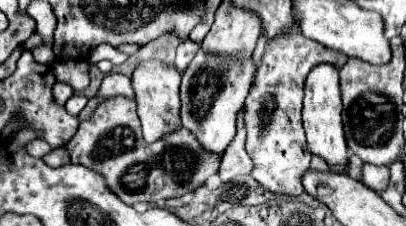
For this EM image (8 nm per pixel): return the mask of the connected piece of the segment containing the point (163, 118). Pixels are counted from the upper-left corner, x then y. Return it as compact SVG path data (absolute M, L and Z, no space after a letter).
M144 60L136 66L136 70L132 74L132 88L136 94L138 116L142 122L142 132L144 132L146 142L158 140L158 136L162 136L164 132L180 128L178 86L180 86L180 72L162 60Z

